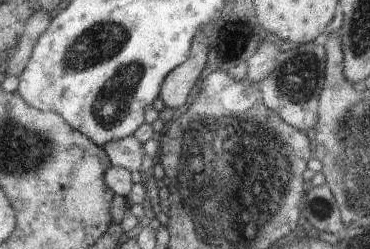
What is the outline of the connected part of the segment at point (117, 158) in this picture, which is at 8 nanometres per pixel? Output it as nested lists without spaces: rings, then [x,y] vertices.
[[[127,136],[121,140],[111,140],[100,146],[108,153],[113,167],[121,167],[133,172],[142,170],[143,148],[135,136]]]

